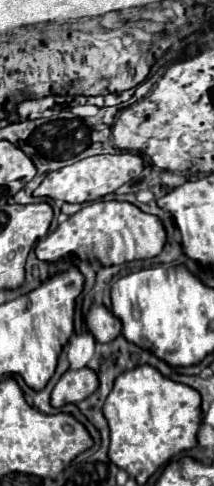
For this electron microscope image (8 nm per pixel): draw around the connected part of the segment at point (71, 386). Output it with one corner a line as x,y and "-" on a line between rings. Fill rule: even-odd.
84,367
78,371
68,369
60,381
56,383
54,391
52,391
52,407
62,407
68,403
80,403
84,401
88,395
92,395
98,389
98,377
92,369

